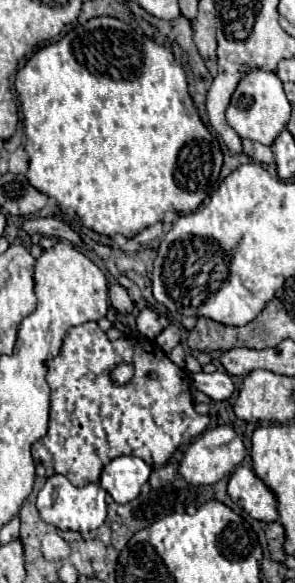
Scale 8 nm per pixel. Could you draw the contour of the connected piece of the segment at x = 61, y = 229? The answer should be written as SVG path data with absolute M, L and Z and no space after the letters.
M53 217L47 219L29 219L23 223L23 229L31 235L31 233L39 233L45 237L57 237L57 239L67 239L71 245L85 249L85 243L81 241L81 237L63 221L57 221Z

